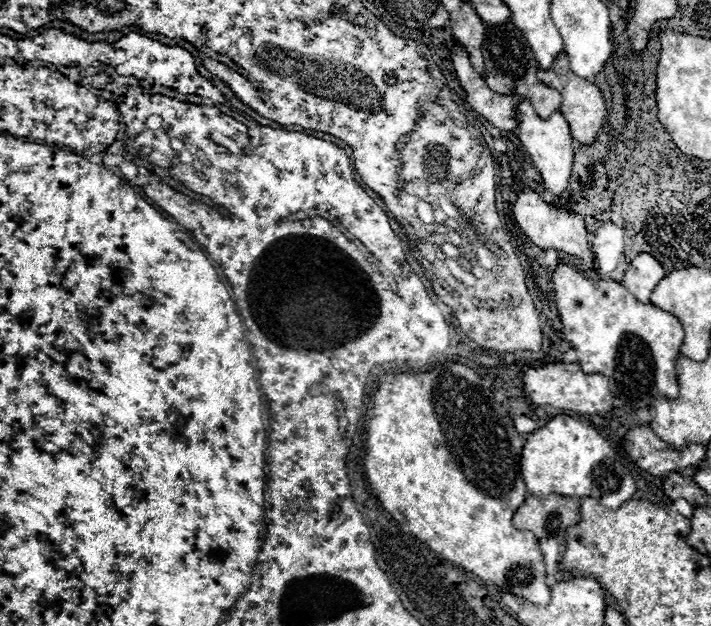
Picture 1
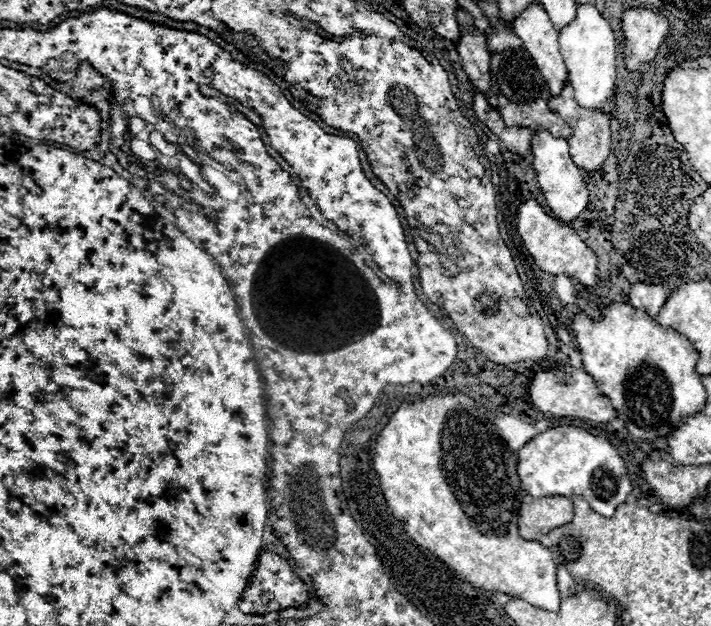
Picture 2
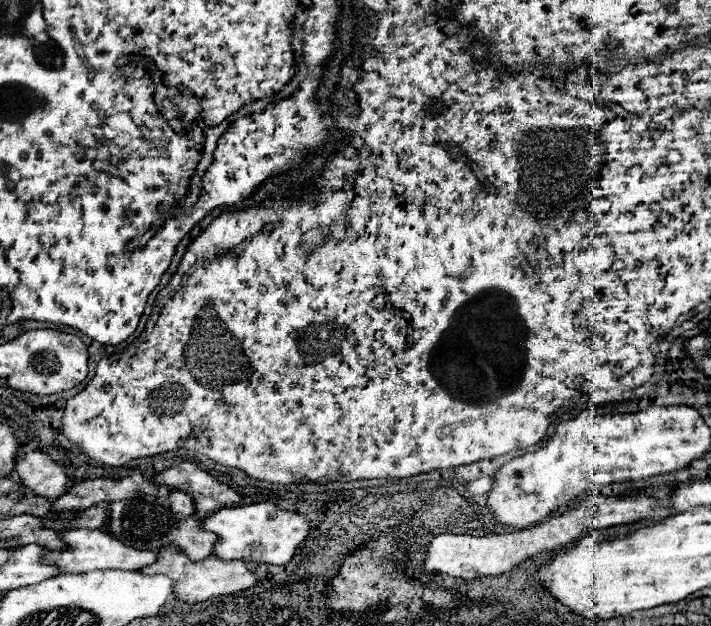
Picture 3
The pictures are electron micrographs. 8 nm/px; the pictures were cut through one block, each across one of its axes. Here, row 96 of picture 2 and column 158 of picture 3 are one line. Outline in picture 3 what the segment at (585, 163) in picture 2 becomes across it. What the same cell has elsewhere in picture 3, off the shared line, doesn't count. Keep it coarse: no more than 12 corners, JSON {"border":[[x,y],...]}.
{"border":[[176,548],[140,570],[174,582],[180,602],[196,604],[256,586],[246,562],[192,562]]}

